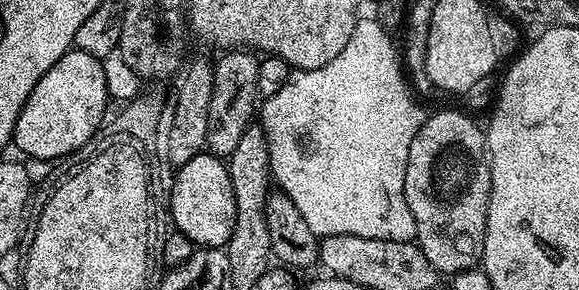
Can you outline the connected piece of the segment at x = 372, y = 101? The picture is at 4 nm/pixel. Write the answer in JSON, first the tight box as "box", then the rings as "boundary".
{"box":[260,18,424,243],"boundary":[[[359,18],[348,45],[328,65],[311,71],[291,70],[280,93],[272,93],[261,104],[260,126],[270,146],[273,182],[292,199],[317,237],[351,235],[409,243],[416,236],[416,221],[404,197],[404,173],[408,149],[424,122],[424,114],[404,74],[399,48],[394,48],[390,39],[391,32],[385,31],[377,18]]]}

